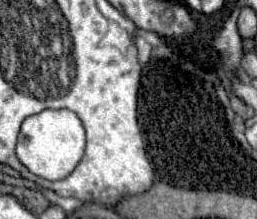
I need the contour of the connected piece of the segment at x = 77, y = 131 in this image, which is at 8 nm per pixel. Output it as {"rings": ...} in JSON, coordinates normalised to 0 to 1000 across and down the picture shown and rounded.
{"rings":[[[171,498],[163,516],[125,525],[86,562],[62,708],[132,799],[226,826],[265,808],[265,790],[280,790],[280,772],[327,717],[327,671],[335,671],[335,607],[296,516],[265,498]]]}

